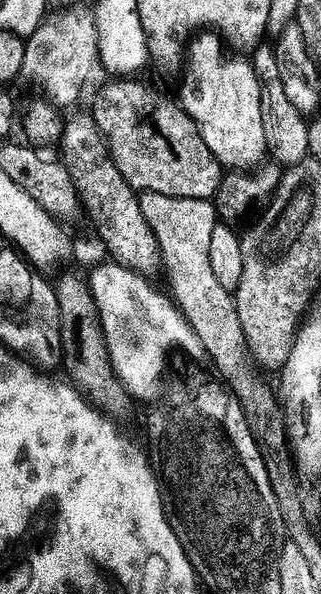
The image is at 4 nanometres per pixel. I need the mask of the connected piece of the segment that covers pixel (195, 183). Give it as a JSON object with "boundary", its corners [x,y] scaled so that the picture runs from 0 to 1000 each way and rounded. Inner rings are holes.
{"boundary":[[[508,163],[489,190],[474,200],[449,202],[442,214],[421,214],[421,217],[414,214],[408,217],[380,215],[377,224],[346,221],[340,232],[330,234],[330,247],[352,274],[371,285],[374,295],[421,325],[452,327],[464,322],[495,325],[498,330],[545,332],[548,335],[648,340],[673,333],[701,293],[688,274],[645,249],[642,241],[617,224],[601,200],[542,165],[533,168],[523,163]]]}

